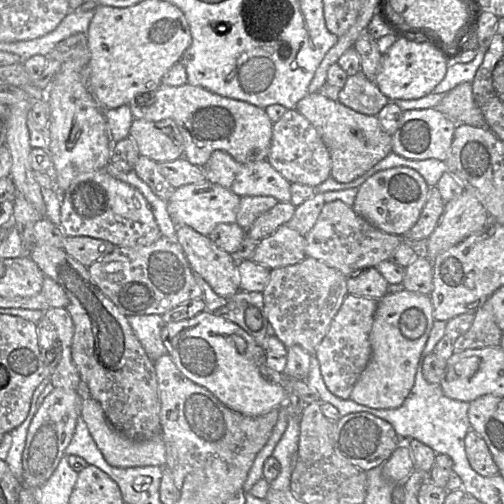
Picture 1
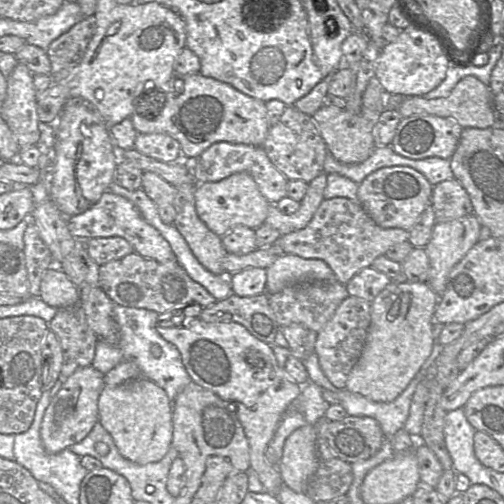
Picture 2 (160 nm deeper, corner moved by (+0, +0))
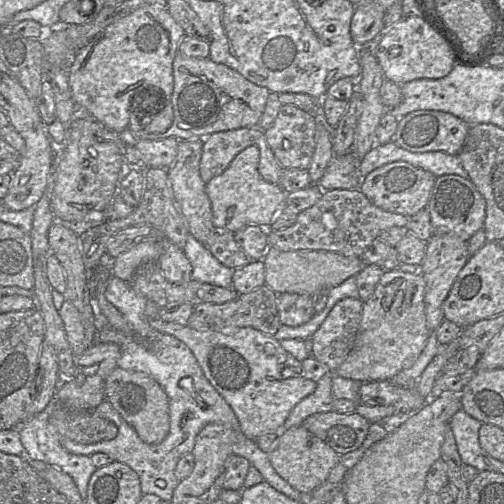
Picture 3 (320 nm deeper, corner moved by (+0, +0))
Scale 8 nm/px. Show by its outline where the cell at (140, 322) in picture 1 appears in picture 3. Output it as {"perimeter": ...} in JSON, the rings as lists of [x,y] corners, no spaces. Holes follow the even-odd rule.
{"perimeter":[[[112,276],[108,281],[105,297],[132,325],[137,334],[149,341],[149,344],[138,343],[111,326],[106,326],[97,332],[97,342],[115,343],[120,347],[121,356],[117,362],[117,367],[128,371],[147,373],[161,385],[169,399],[169,433],[159,444],[145,443],[136,430],[121,417],[107,400],[104,400],[94,411],[97,416],[116,424],[118,427],[117,436],[112,440],[104,440],[93,444],[81,444],[68,438],[62,438],[62,446],[68,452],[77,455],[91,456],[98,452],[109,455],[114,461],[128,465],[138,474],[141,491],[144,495],[155,494],[164,501],[171,501],[174,490],[180,483],[175,475],[178,461],[182,456],[193,451],[197,435],[207,424],[219,423],[236,433],[236,443],[232,448],[233,454],[246,458],[251,464],[244,481],[244,488],[266,481],[277,491],[293,500],[300,501],[301,492],[295,490],[279,476],[271,464],[269,454],[263,452],[255,440],[249,439],[242,432],[235,412],[206,378],[189,347],[176,337],[151,328],[150,319],[145,315],[148,300],[137,292],[129,281],[115,276]],[[158,479],[166,481],[165,488],[162,489],[156,485],[156,480]]]}

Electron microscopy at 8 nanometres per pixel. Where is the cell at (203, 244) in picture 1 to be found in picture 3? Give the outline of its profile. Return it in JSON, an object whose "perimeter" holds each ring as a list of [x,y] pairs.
{"perimeter":[[[201,139],[179,141],[176,160],[167,170],[174,196],[186,220],[189,233],[202,244],[209,246],[215,227],[213,225],[211,202],[205,189],[206,183],[200,175],[202,146],[203,140]]]}

